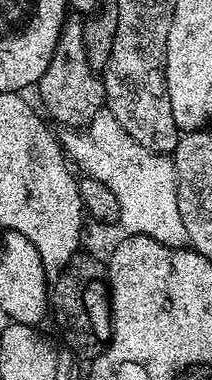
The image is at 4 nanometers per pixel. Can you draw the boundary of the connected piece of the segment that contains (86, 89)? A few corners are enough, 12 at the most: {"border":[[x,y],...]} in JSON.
{"border":[[65,23],[38,85],[43,111],[84,130],[105,107],[83,23]]}

